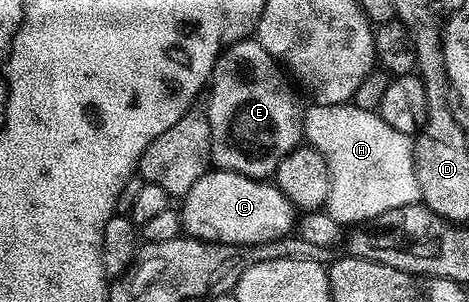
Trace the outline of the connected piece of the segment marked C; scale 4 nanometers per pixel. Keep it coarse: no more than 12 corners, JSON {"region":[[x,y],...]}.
{"region":[[209,169],[180,222],[207,243],[265,243],[294,227],[275,182]]}

